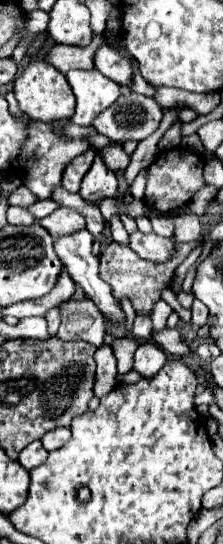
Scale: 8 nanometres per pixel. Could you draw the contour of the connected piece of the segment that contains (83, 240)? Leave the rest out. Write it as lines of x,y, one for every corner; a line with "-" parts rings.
83,228
83,230
73,232
71,236
67,236
67,238
63,238
63,240
57,240
57,242
55,242
55,252
57,252
59,260
67,266
71,278
85,290
87,298
91,298
91,300
97,304
97,308
99,308
107,318
111,318
113,322
119,322
119,324
121,324
121,328
109,328
107,332
113,334
113,336
117,336
117,338
123,338
123,336
127,336
127,328
125,328
125,324
123,324
123,322
125,322
125,314
123,314
123,310
119,308
119,304
115,302
115,298
111,296
111,288
99,278
99,260
91,254
91,244
93,244
93,236

